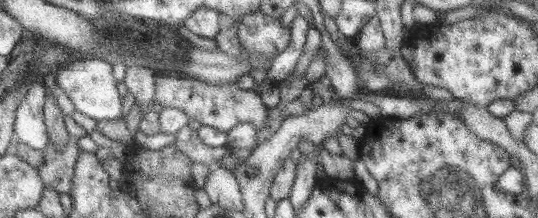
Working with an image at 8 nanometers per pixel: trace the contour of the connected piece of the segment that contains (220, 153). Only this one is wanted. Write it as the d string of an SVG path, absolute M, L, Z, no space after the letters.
M188 126L182 127L176 131L173 136L173 144L183 155L186 155L192 163L201 163L208 171L213 171L219 166L221 159L227 152L233 151L230 146L221 146L220 148L203 145L196 131Z

